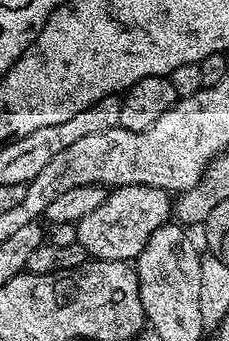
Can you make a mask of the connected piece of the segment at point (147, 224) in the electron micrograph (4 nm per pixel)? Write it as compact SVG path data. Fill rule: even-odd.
M120 186L107 193L104 204L92 208L88 216L77 222L79 247L86 249L91 259L99 262L124 262L129 263L130 258L137 259L142 249L150 242L150 237L157 235L167 225L166 221L172 218L172 198L167 191L151 186Z

